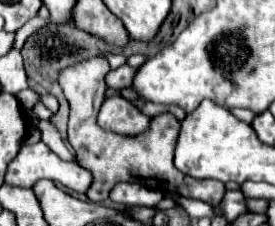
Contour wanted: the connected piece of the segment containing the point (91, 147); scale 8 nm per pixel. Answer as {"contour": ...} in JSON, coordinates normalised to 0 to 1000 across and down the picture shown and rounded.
{"contour":[[[327,252],[291,279],[269,279],[240,305],[218,305],[211,367],[255,456],[255,535],[247,535],[247,624],[262,633],[276,695],[298,739],[327,748],[342,801],[320,836],[327,889],[371,898],[393,881],[400,836],[429,801],[502,810],[560,845],[589,854],[647,854],[669,872],[727,881],[764,907],[785,907],[815,863],[815,810],[778,792],[705,792],[655,765],[633,739],[633,659],[655,588],[655,544],[625,509],[575,509],[553,527],[553,571],[524,588],[524,606],[422,606],[422,588],[393,588],[349,553],[349,500],[371,465],[385,367],[378,323],[400,314],[400,288],[371,252]]]}

